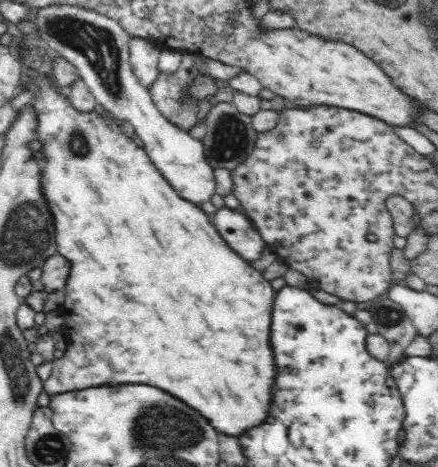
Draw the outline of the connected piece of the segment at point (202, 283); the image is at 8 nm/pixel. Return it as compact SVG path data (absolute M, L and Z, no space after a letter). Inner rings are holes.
M44 76L22 84L21 88L31 86L34 92L31 104L34 104L35 112L37 112L38 140L42 144L40 152L44 160L42 193L55 218L55 228L57 228L55 242L57 242L58 254L65 256L71 262L70 275L62 290L65 300L59 311L66 318L64 327L66 350L63 357L53 360L51 376L43 381L44 391L49 395L58 395L91 388L91 386L113 386L113 384L123 384L123 382L149 384L149 386L157 386L173 394L175 398L187 402L191 408L203 414L213 424L215 430L225 432L229 436L239 436L241 432L253 426L259 426L269 414L271 388L273 388L275 374L277 374L271 344L269 344L269 328L271 328L273 300L275 300L275 291L270 281L262 275L262 272L252 267L251 262L239 256L239 253L235 254L236 251L225 244L225 240L214 227L210 215L205 214L198 205L189 203L177 195L177 191L171 188L167 179L156 170L155 165L148 158L147 151L138 146L131 137L127 137L115 121L96 111L81 112L73 109L67 95L68 89L55 87ZM191 366L193 366L193 382L173 382L173 378L189 378Z

